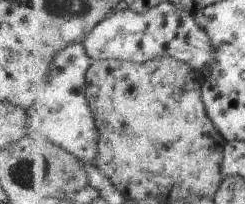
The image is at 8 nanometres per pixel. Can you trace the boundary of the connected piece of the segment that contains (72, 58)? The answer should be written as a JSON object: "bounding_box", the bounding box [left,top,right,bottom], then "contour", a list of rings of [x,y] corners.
{"bounding_box":[25,43,100,164],"contour":[[[83,43],[66,46],[66,49],[56,53],[50,71],[49,89],[45,93],[39,90],[25,113],[26,136],[30,139],[48,139],[84,162],[94,164],[98,157],[100,133],[85,94],[86,77],[91,63]]]}

